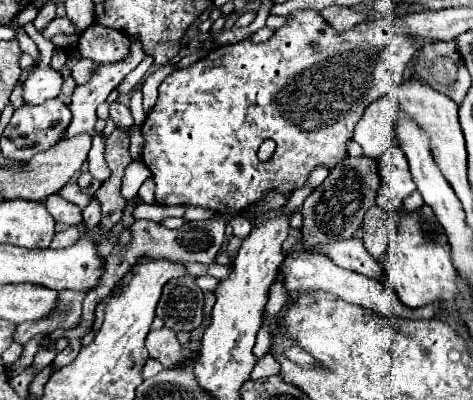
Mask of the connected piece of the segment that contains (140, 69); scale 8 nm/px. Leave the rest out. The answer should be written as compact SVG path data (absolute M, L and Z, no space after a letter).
M146 57L132 73L128 73L126 77L124 77L124 81L116 87L116 91L120 93L120 95L126 95L126 93L132 93L138 85L142 85L142 81L144 81L144 75L146 75L146 71L150 69L150 65L152 65L154 61L152 61L152 57Z

